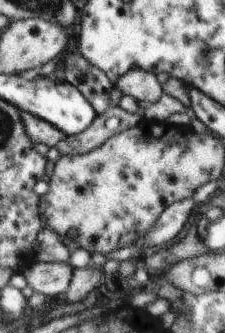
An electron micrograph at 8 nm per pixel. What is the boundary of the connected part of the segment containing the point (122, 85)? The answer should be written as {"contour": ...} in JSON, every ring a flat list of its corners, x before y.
{"contour":[[132,67,126,74,120,75,114,87,122,95,132,96,134,100,147,104,156,102,162,94,162,84,158,83,155,73,138,67]]}

